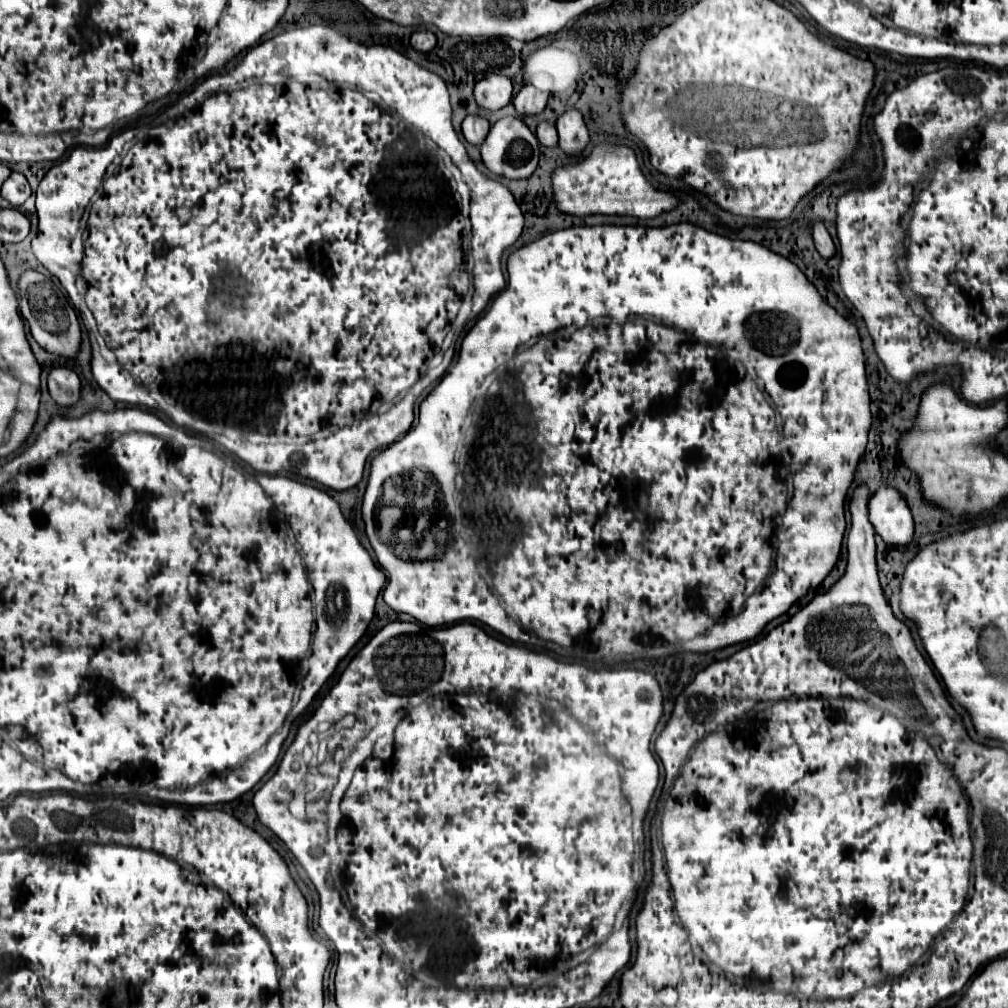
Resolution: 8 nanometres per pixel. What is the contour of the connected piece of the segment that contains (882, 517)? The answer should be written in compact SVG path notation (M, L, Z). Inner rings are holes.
M879 487L869 499L869 521L885 543L905 545L913 537L913 515L897 487Z

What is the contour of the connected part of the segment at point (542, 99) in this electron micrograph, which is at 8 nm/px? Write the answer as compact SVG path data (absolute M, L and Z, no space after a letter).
M527 83L513 99L513 105L517 109L519 115L533 115L533 113L541 113L547 105L547 97L549 93L543 93L539 89L535 89L531 83Z

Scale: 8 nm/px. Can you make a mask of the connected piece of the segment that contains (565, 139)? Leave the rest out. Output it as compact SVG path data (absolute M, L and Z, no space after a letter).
M567 109L557 119L557 131L559 131L559 147L569 155L583 151L589 141L587 125L579 109Z

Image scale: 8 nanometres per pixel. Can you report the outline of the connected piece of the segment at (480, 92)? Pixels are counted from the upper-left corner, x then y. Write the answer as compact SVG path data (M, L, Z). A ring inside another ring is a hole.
M489 75L475 85L475 99L483 109L497 111L505 107L511 101L511 97L513 97L513 85L511 79L505 75Z

